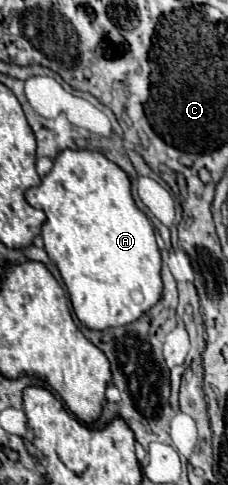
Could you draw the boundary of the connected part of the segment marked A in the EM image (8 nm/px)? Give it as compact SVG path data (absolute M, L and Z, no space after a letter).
M70 148L62 150L54 158L54 168L42 178L42 182L26 190L26 200L30 206L40 208L46 214L46 222L42 224L44 250L56 262L68 288L74 312L84 326L92 330L124 326L134 322L134 318L144 314L160 300L160 250L156 246L152 222L136 206L128 174L102 152Z

